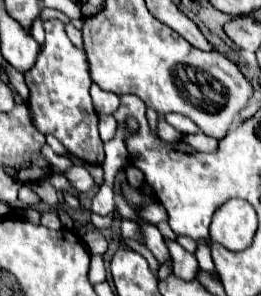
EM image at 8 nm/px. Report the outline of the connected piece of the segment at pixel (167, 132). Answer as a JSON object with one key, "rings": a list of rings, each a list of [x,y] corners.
{"rings":[[[160,119],[160,123],[158,123],[158,137],[162,141],[166,141],[166,143],[178,143],[178,141],[182,141],[182,133],[178,133],[174,127],[170,127],[164,119]]]}

